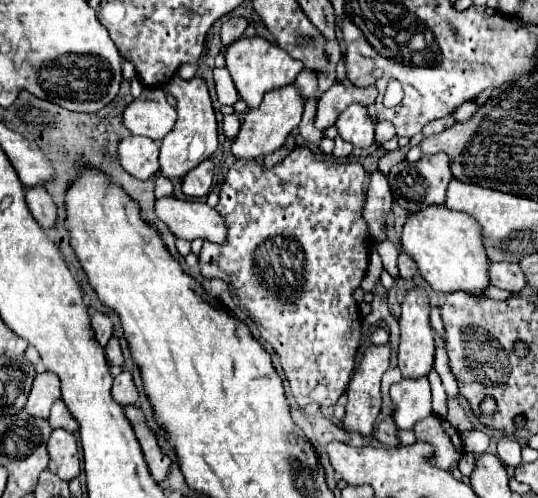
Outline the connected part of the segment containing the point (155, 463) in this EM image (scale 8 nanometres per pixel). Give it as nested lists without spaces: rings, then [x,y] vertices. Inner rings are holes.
[[[127,406],[125,408],[125,416],[127,420],[131,422],[133,426],[133,432],[141,444],[141,450],[143,450],[143,456],[145,456],[145,462],[149,466],[149,472],[151,476],[157,480],[157,482],[163,482],[167,472],[169,472],[169,464],[171,460],[161,452],[151,428],[147,426],[145,422],[145,416],[143,412],[137,408],[137,406]]]

